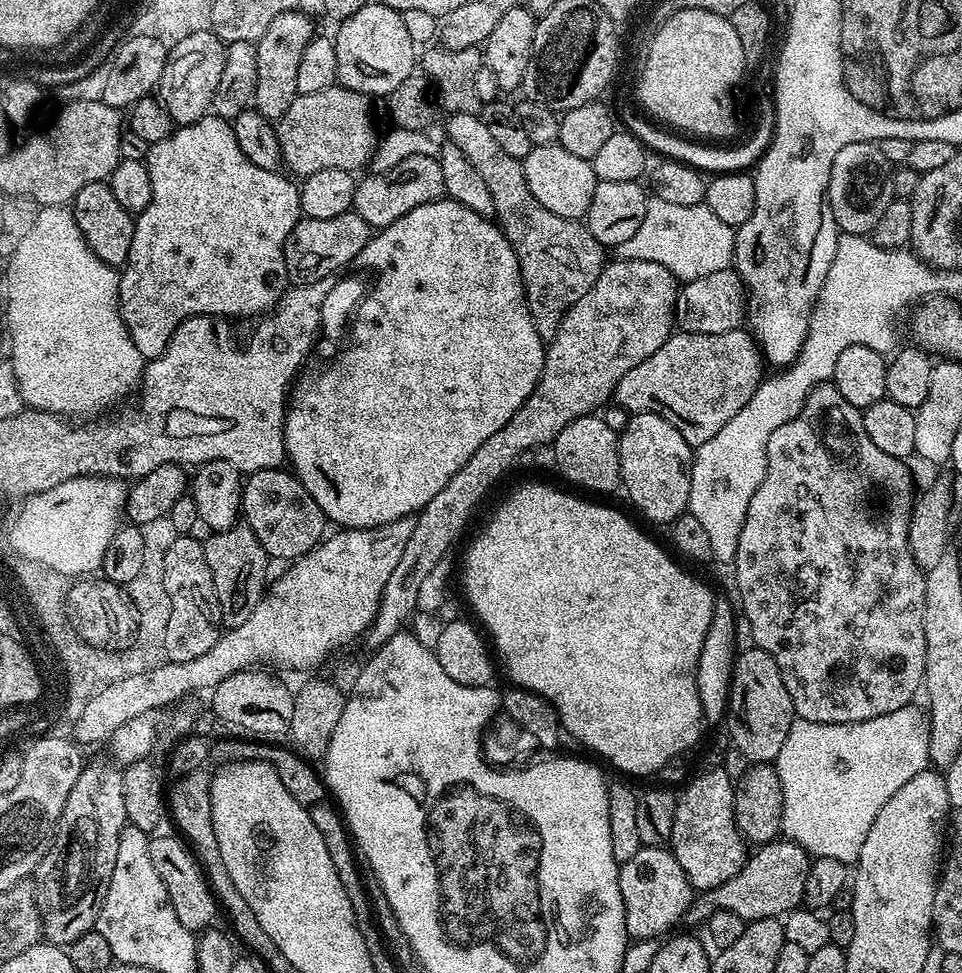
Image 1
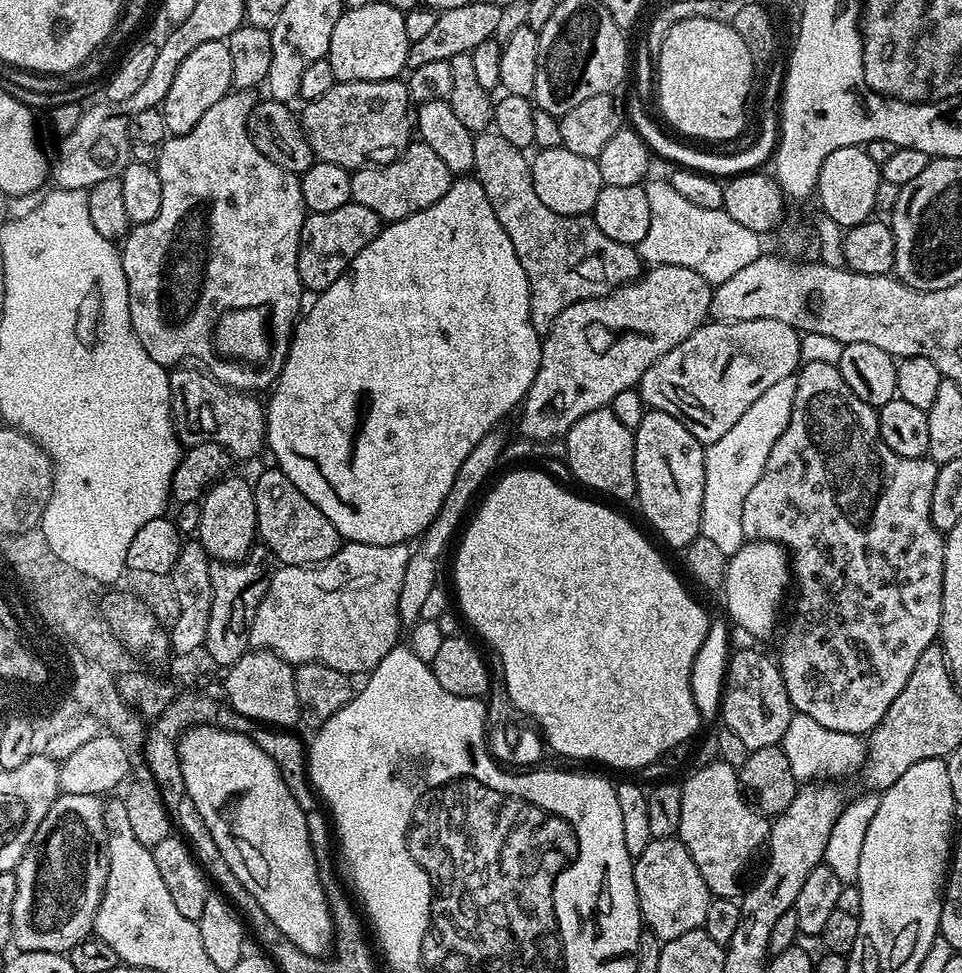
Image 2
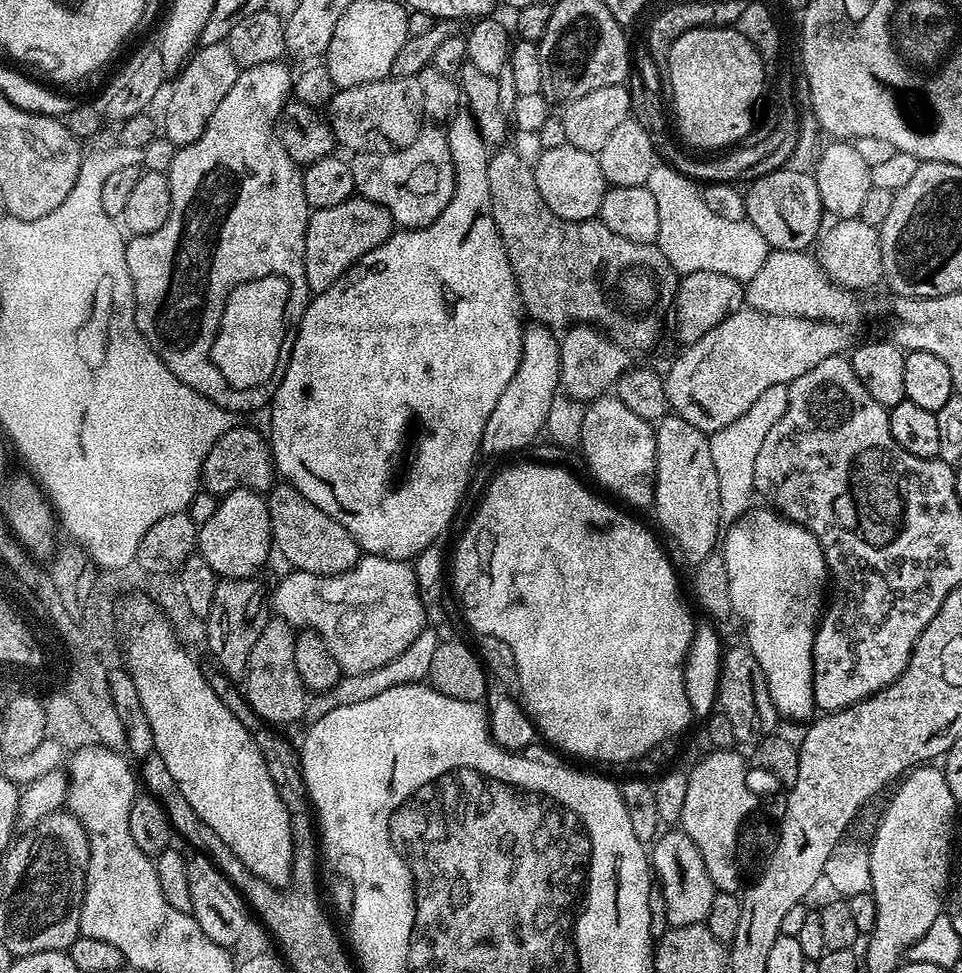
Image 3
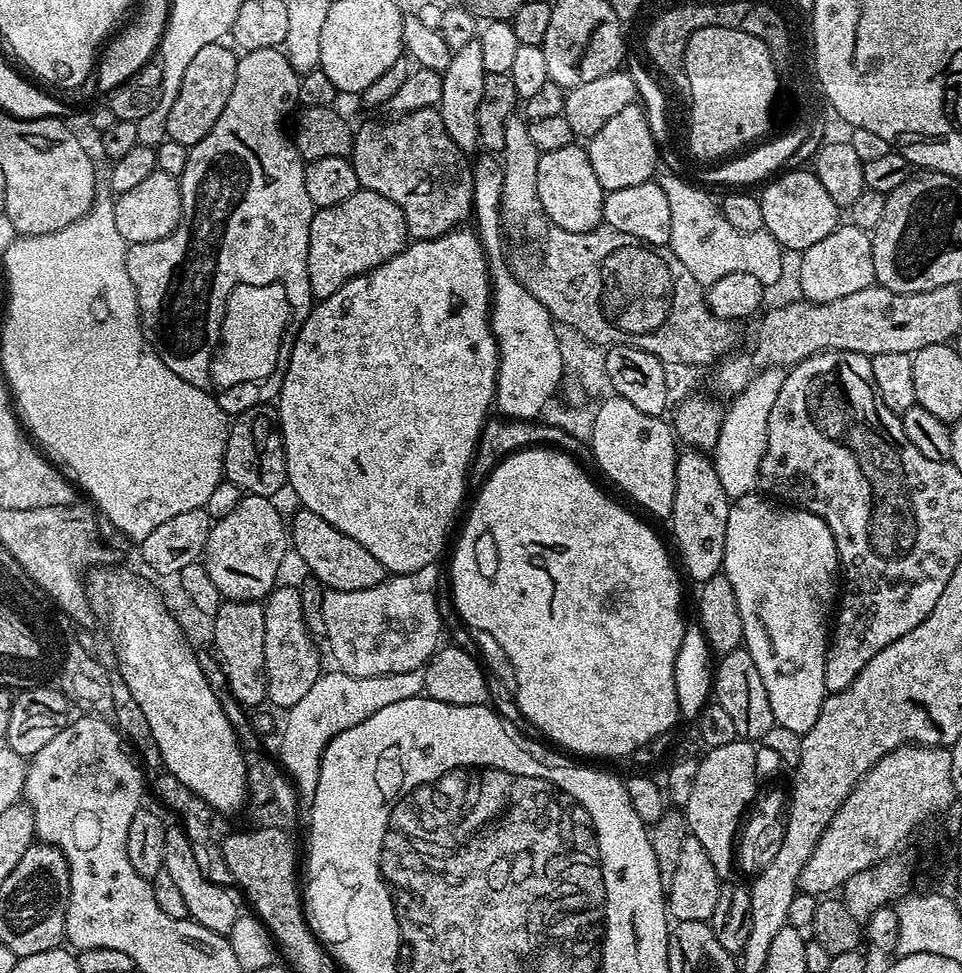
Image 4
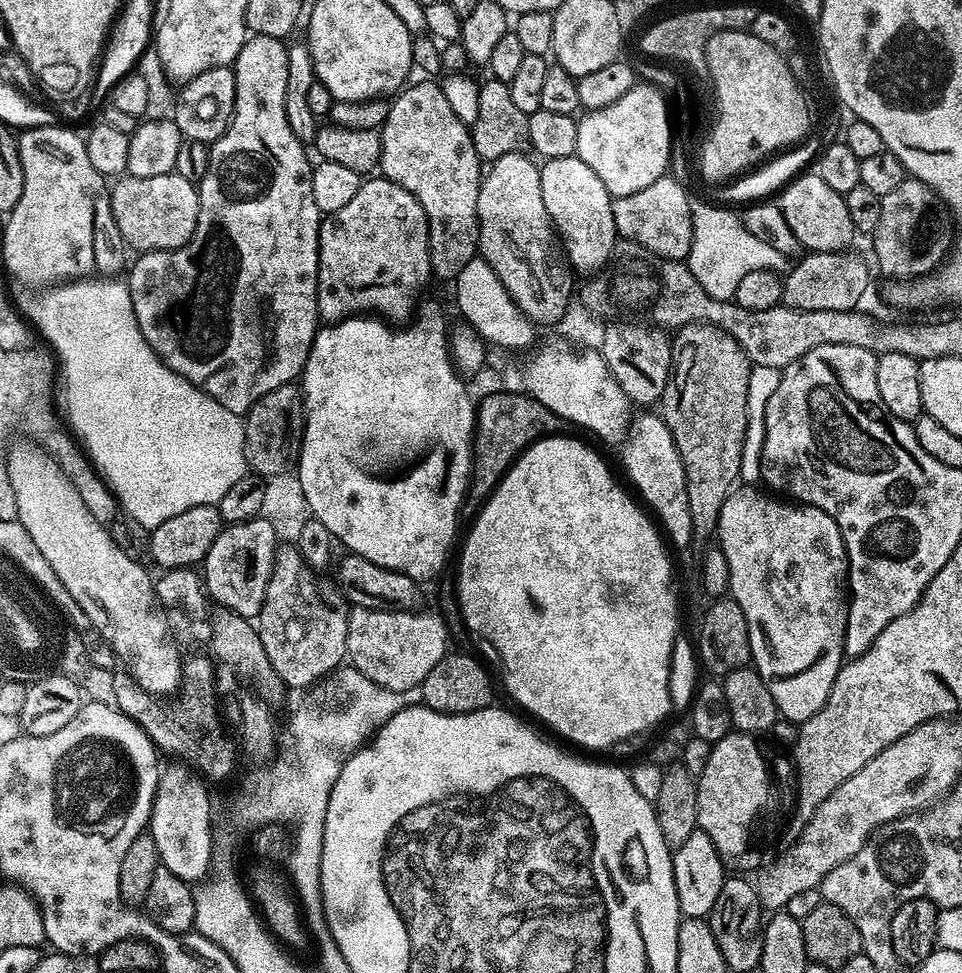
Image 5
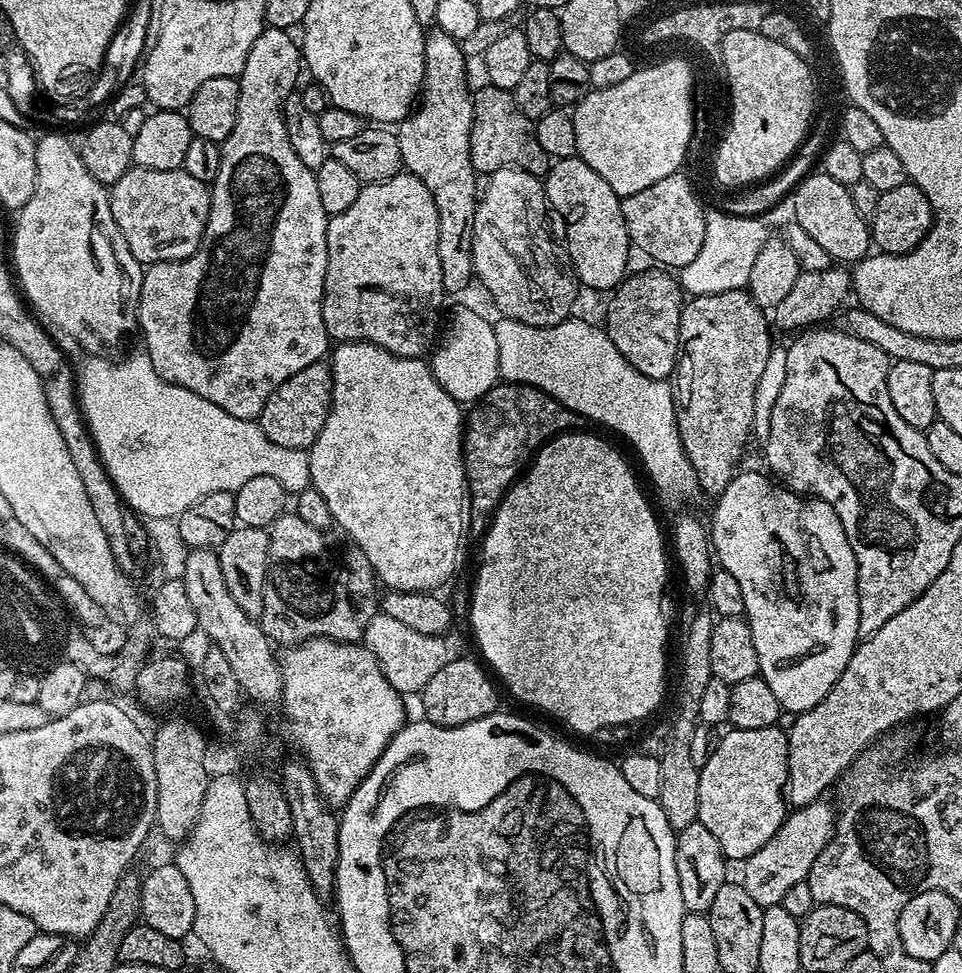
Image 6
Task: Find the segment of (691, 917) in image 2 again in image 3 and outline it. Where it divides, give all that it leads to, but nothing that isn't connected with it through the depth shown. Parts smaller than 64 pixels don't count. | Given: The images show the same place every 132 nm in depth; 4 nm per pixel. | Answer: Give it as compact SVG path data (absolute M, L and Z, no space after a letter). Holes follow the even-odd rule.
M661 831L650 848L650 867L662 890L662 898L666 898L666 918L671 927L694 926L707 921L710 902L714 902L717 891L710 882L710 874L706 874L706 862L702 862L698 846L690 842L685 832Z

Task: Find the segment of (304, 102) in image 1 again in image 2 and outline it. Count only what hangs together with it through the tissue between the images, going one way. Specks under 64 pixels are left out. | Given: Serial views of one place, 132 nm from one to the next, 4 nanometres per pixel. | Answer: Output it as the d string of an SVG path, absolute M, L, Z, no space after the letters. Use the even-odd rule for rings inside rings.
M394 80L337 81L321 98L303 105L304 133L313 155L349 170L397 160L414 138L414 118L407 83Z

